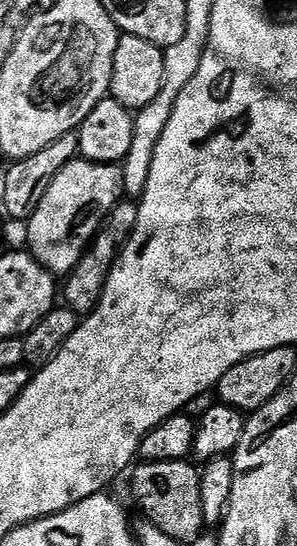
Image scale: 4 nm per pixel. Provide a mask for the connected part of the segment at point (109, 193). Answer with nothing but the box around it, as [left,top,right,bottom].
[26,158,123,274]

